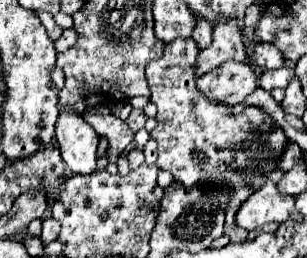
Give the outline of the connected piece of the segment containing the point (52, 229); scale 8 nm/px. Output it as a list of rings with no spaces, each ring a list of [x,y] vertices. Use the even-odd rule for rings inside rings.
[[[46,218],[42,222],[42,234],[40,234],[40,238],[42,238],[42,242],[52,242],[52,240],[58,238],[58,232],[60,232],[60,224],[54,218]]]

